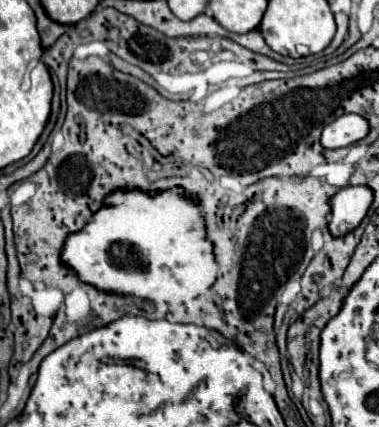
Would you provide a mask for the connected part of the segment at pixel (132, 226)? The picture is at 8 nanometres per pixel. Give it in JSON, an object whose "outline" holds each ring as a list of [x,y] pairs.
{"outline":[[[168,190],[168,192],[162,192],[158,196],[148,196],[146,192],[114,192],[112,196],[108,196],[108,200],[104,200],[104,208],[100,208],[100,212],[96,212],[96,216],[92,216],[92,220],[76,234],[68,236],[66,244],[64,244],[64,252],[62,252],[62,262],[66,266],[70,266],[78,278],[82,282],[88,282],[100,290],[106,290],[106,292],[124,292],[124,294],[136,294],[140,298],[148,298],[148,300],[162,300],[162,302],[168,302],[172,306],[176,304],[184,304],[186,300],[192,300],[196,296],[200,296],[206,288],[210,288],[216,280],[216,262],[212,260],[212,246],[208,244],[206,240],[206,232],[204,232],[204,222],[202,222],[202,216],[200,216],[200,210],[196,206],[196,202],[192,198],[186,198],[182,194],[182,190]]]}

